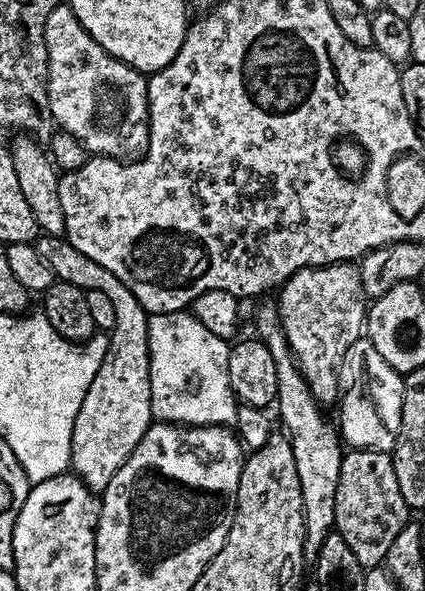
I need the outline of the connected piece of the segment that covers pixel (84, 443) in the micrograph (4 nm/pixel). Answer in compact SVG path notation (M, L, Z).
M40 236L34 247L58 280L75 283L85 290L102 291L108 299L113 299L117 323L113 323L110 330L105 359L97 375L93 375L93 383L89 383L85 399L81 399L81 411L77 411L71 440L70 468L74 476L81 478L92 493L99 495L153 424L147 338L149 315L141 303L137 303L133 291L129 291L129 287L125 287L113 271L105 271L101 263L93 263L89 255L81 255L81 251L77 251L77 247L70 245L62 236Z

